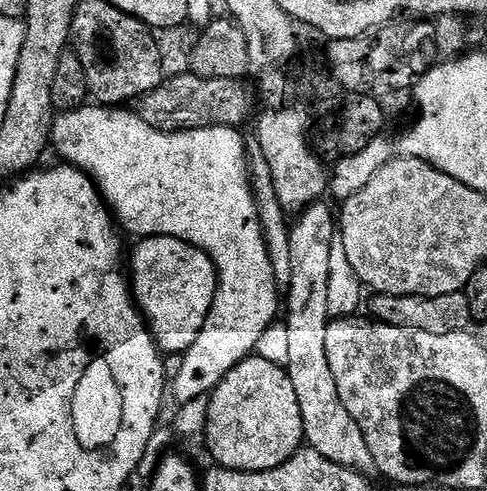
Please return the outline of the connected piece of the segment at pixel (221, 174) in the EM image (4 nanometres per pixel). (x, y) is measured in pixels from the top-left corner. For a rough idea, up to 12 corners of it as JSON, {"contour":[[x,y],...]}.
{"contour":[[60,113],[53,150],[219,291],[171,380],[210,395],[281,310],[238,129]]}

